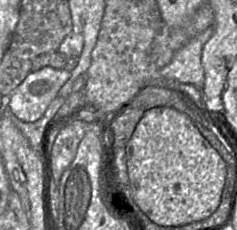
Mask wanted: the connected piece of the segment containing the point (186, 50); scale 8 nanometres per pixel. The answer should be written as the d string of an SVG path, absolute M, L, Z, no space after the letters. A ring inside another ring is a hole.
M211 25L179 49L171 62L160 69L158 77L171 78L191 84L202 91L204 84L204 69L201 64L202 51L213 31L214 26Z

